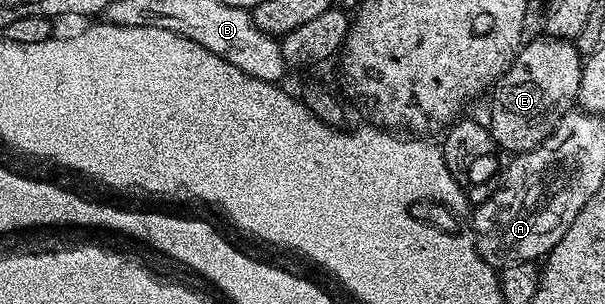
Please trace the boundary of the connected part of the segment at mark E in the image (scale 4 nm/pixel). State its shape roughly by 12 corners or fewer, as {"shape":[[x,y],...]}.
{"shape":[[522,45],[491,90],[494,143],[520,156],[574,109],[583,56]]}

